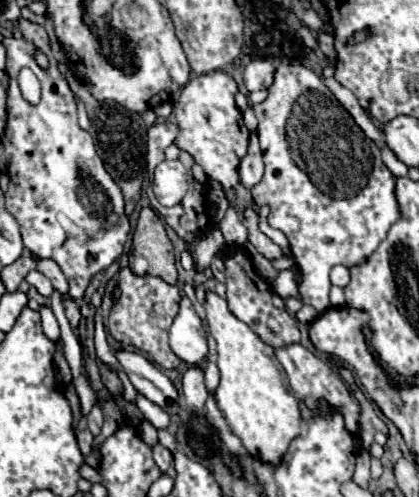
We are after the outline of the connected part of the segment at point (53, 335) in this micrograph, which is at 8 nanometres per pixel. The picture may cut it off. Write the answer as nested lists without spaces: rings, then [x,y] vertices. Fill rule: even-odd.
[[[43,307],[39,313],[41,313],[41,321],[43,321],[43,333],[47,335],[49,341],[57,343],[59,341],[59,323],[57,323],[55,315],[51,313],[49,307]]]

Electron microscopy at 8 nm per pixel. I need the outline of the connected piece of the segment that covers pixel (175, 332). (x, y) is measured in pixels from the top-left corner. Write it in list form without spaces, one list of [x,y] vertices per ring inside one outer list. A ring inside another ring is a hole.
[[[183,295],[181,299],[181,309],[171,325],[169,333],[169,343],[173,353],[185,361],[187,365],[201,365],[203,359],[209,355],[209,341],[207,341],[207,331],[203,327],[201,317],[197,315],[193,303],[189,297]]]

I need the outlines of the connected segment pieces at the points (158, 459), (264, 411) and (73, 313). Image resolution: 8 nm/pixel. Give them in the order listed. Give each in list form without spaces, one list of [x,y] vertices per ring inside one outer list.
[[[159,443],[153,447],[153,459],[155,459],[155,463],[159,465],[159,469],[161,469],[163,473],[173,465],[173,453],[171,453],[167,447],[159,445]]]
[[[215,291],[205,295],[205,313],[209,333],[217,341],[217,367],[221,383],[215,389],[217,407],[223,411],[231,431],[241,439],[249,455],[261,461],[281,461],[289,443],[301,433],[299,405],[285,385],[283,365],[277,361],[273,347],[263,343],[243,321],[227,307],[227,301]]]
[[[65,297],[63,299],[63,307],[65,307],[65,315],[67,315],[71,327],[77,327],[79,325],[79,319],[81,319],[81,311],[79,311],[77,303],[71,297]]]

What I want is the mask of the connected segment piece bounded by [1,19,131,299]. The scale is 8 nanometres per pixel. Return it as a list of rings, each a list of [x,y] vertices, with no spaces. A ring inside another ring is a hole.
[[[19,19],[19,27],[23,39],[9,37],[3,41],[7,49],[5,71],[11,79],[7,91],[7,127],[1,137],[9,173],[5,209],[19,223],[23,245],[31,255],[53,259],[69,281],[69,295],[81,299],[91,279],[121,257],[131,227],[121,189],[105,171],[93,137],[77,123],[73,93],[57,71],[45,29],[25,19]],[[35,49],[41,49],[49,57],[47,69],[37,65]],[[21,67],[33,69],[41,81],[41,101],[35,107],[23,101],[19,93],[17,73]]]

